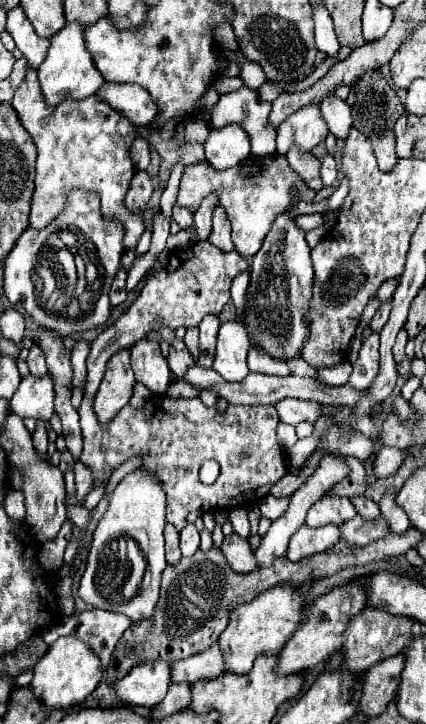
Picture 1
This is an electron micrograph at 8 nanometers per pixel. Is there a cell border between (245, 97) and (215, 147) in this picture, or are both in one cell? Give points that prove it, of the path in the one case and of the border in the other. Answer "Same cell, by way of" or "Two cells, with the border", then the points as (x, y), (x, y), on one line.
Two cells, with the border (211, 129), (222, 129), (228, 126), (228, 124), (233, 123), (240, 125), (249, 134), (249, 139), (251, 140), (252, 155)

